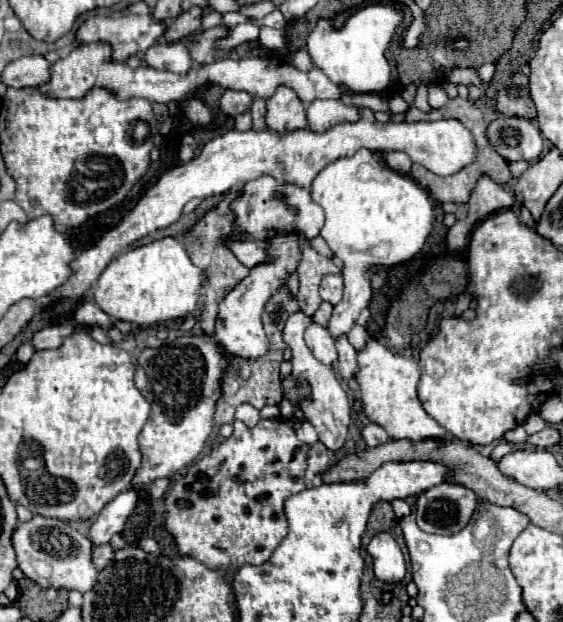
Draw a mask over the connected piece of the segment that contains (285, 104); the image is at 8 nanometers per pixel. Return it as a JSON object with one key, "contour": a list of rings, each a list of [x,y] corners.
{"contour":[[[278,85],[274,95],[266,99],[264,121],[266,127],[278,135],[306,129],[306,107],[294,89]]]}

